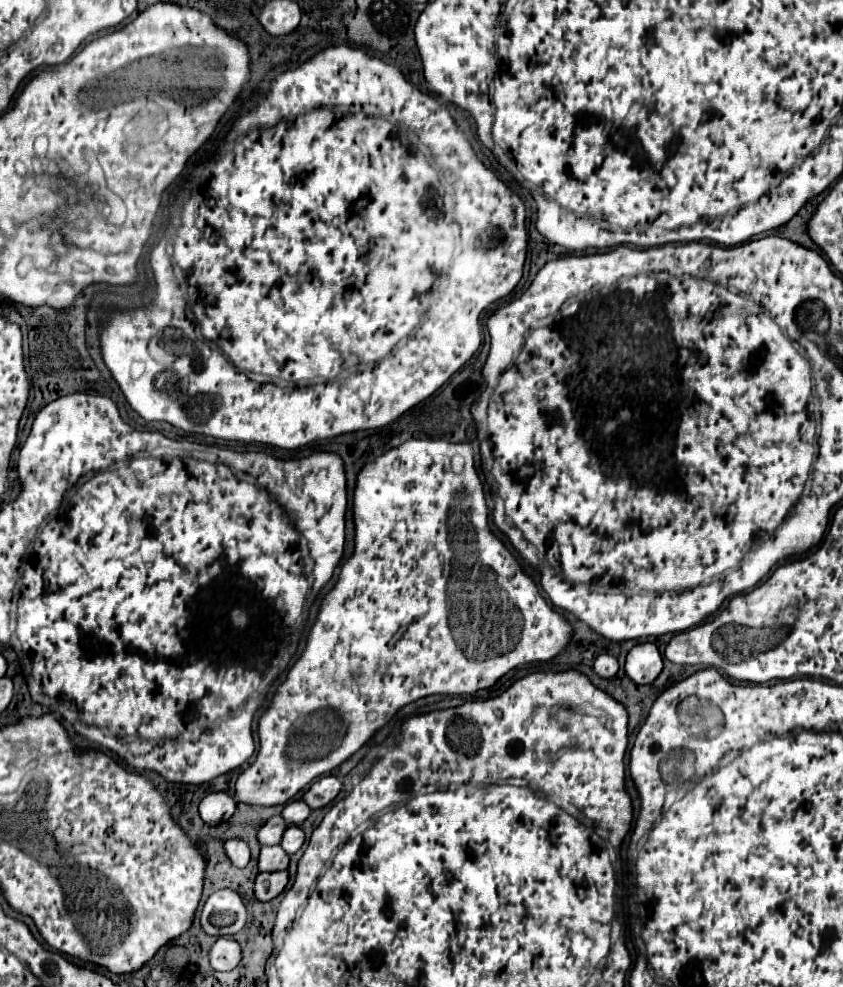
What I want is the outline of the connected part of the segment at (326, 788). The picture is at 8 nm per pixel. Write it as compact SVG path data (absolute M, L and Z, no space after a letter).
M334 775L328 777L320 777L318 781L314 781L310 785L310 789L304 793L304 801L312 807L312 809L320 809L326 807L330 801L334 801L338 797L338 793L342 791L342 781Z

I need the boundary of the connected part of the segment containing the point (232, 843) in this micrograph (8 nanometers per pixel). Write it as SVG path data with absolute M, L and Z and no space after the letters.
M230 839L224 843L224 849L226 849L226 855L228 859L236 865L236 867L246 867L248 861L250 861L250 847L246 841L240 841L240 839Z

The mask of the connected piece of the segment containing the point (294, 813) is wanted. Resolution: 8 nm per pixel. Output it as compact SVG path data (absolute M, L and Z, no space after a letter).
M300 799L300 801L290 801L286 807L284 807L284 811L282 811L282 817L286 819L286 823L288 825L300 825L300 823L304 823L306 819L308 819L308 815L310 815L310 807Z

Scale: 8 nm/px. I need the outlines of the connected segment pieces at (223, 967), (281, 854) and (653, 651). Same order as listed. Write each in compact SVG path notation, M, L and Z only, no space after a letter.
M220 937L210 949L210 963L216 971L232 971L242 959L242 947L238 941Z
M272 845L272 847L262 847L258 869L260 871L284 871L288 869L288 863L290 863L288 853L280 845Z
M640 643L626 655L626 675L638 683L652 683L662 671L662 655L654 643Z

